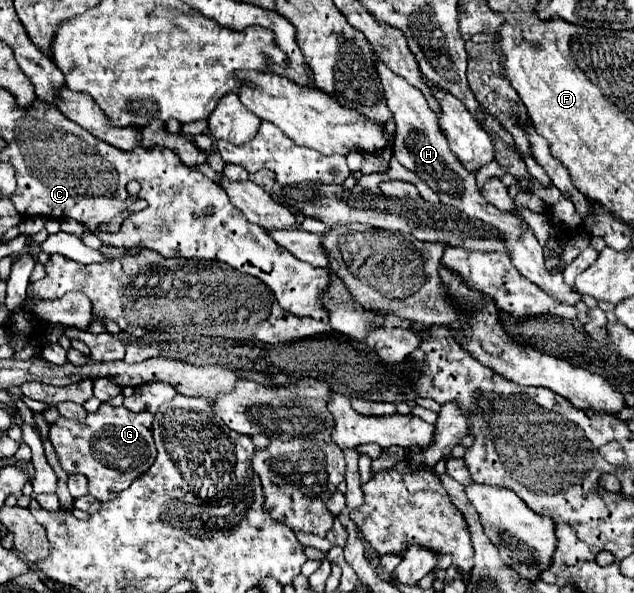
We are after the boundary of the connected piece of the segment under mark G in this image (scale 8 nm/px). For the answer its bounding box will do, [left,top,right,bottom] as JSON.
[49,403,155,501]

